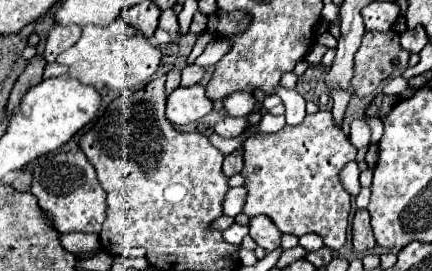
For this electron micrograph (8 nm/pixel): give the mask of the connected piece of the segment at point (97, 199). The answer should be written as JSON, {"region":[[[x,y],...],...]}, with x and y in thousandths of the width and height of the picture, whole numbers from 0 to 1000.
{"region":[[[144,561],[120,590],[97,576],[74,605],[74,627],[79,664],[69,708],[88,731],[93,768],[120,797],[139,856],[231,856],[231,834],[245,804],[245,708],[236,701],[222,627],[199,590],[194,561]]]}

